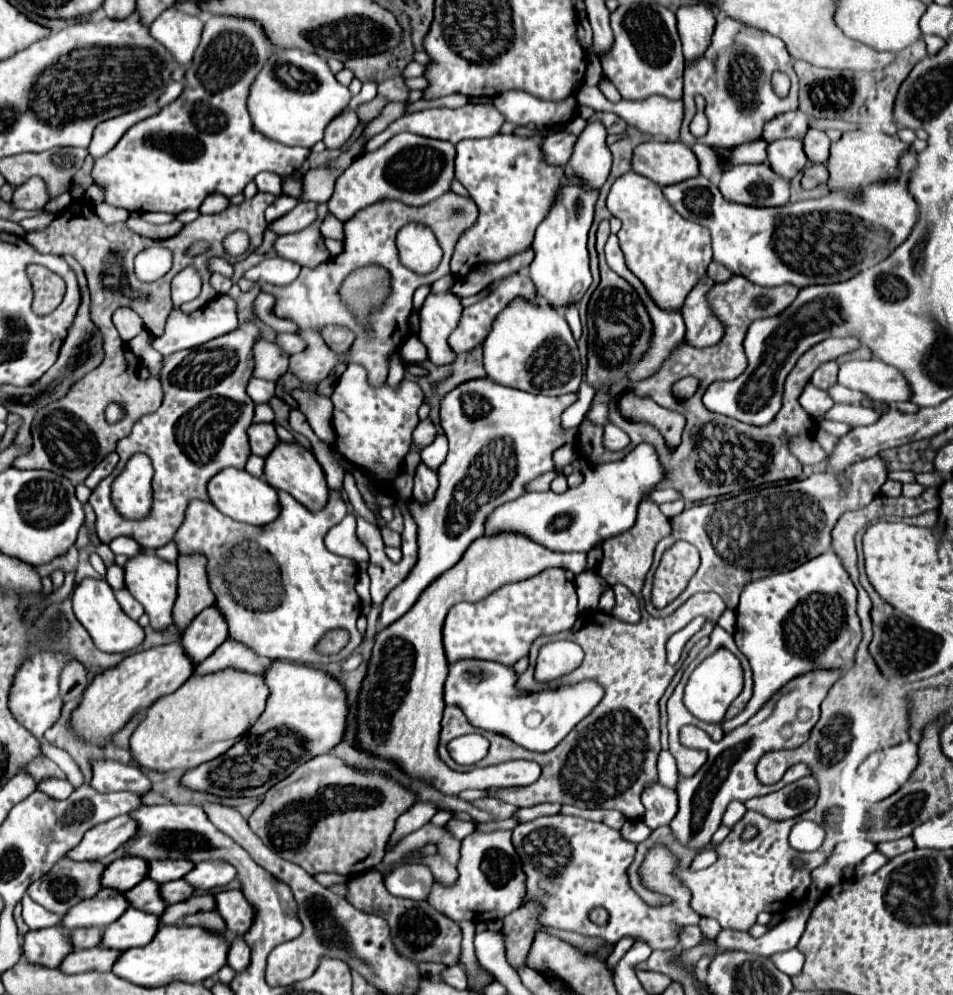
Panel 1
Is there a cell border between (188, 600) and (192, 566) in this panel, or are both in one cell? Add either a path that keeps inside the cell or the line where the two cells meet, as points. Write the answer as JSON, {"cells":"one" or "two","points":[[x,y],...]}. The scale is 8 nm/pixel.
{"cells":"one","points":[[187,586]]}

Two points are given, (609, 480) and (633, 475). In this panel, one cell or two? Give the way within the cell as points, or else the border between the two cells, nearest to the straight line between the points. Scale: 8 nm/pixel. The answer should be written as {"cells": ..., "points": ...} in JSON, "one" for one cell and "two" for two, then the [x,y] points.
{"cells":"one","points":[[630,480]]}

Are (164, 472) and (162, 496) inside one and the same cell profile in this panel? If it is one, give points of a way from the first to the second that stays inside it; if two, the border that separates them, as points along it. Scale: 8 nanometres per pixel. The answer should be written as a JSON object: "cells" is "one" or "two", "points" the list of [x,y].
{"cells":"one","points":[[157,484]]}

